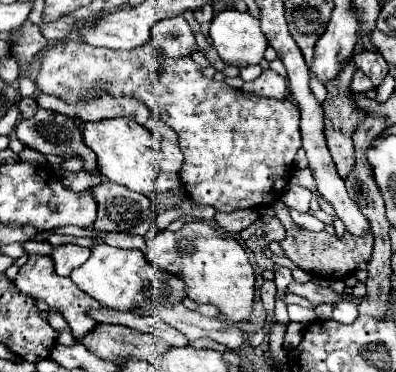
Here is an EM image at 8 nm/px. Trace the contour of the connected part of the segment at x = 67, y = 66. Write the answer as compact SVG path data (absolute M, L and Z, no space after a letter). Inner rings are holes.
M62 40L54 46L50 46L46 52L44 52L44 58L42 58L42 68L40 68L40 74L36 78L36 84L40 88L40 92L44 94L52 94L68 104L76 104L76 102L82 102L82 100L98 100L102 98L104 94L108 96L132 96L136 98L138 102L146 104L150 110L154 110L160 120L164 124L168 124L178 136L178 144L180 144L180 150L184 152L184 164L180 168L180 180L188 192L188 196L196 202L196 204L202 204L202 206L212 206L216 208L218 212L234 212L234 210L240 210L240 208L254 208L254 206L268 206L268 204L274 204L280 200L286 184L288 184L288 178L294 170L294 156L300 148L300 128L298 128L298 120L300 120L300 112L296 110L296 104L290 102L288 98L286 100L270 100L270 98L260 98L256 94L248 94L244 90L234 90L230 88L226 82L216 82L212 78L204 78L200 74L200 66L190 58L190 56L180 56L180 58L172 58L172 56L166 56L160 46L156 46L156 42L146 42L138 48L132 48L132 50L110 50L110 48L96 48L96 46L90 46L86 42L76 42L76 40ZM96 86L102 86L102 92L94 92Z

